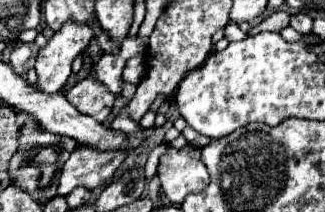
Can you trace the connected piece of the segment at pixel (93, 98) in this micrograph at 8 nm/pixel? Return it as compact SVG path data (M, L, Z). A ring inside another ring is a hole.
M90 78L70 88L66 92L66 98L72 106L76 106L80 114L88 114L98 122L104 122L108 118L114 104L114 94L104 84L96 84Z

